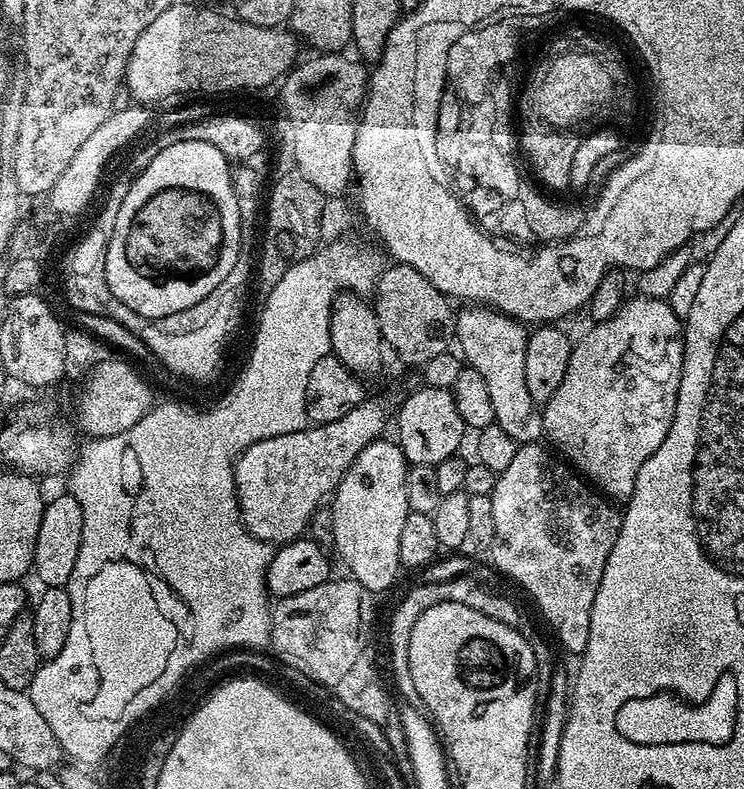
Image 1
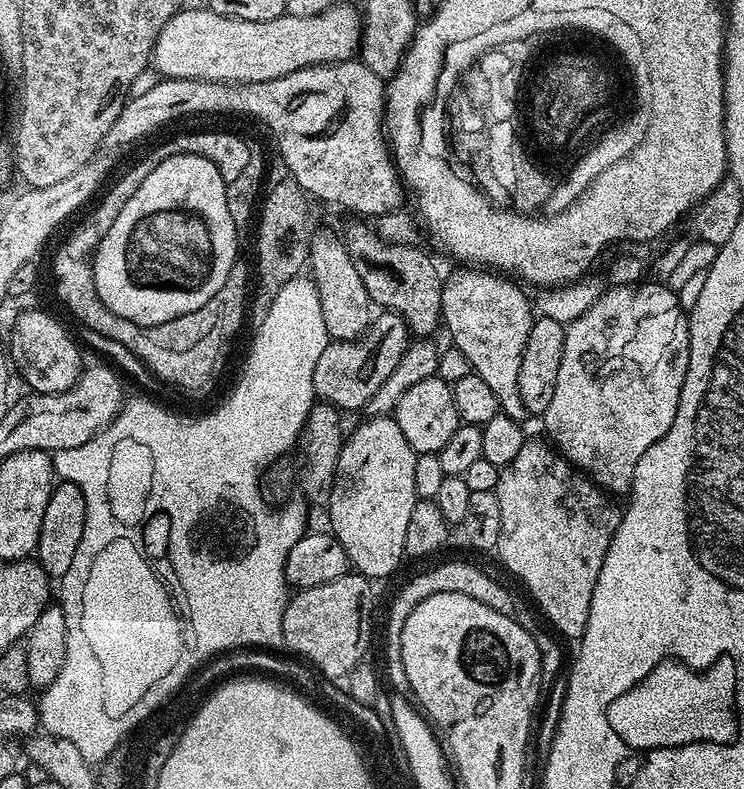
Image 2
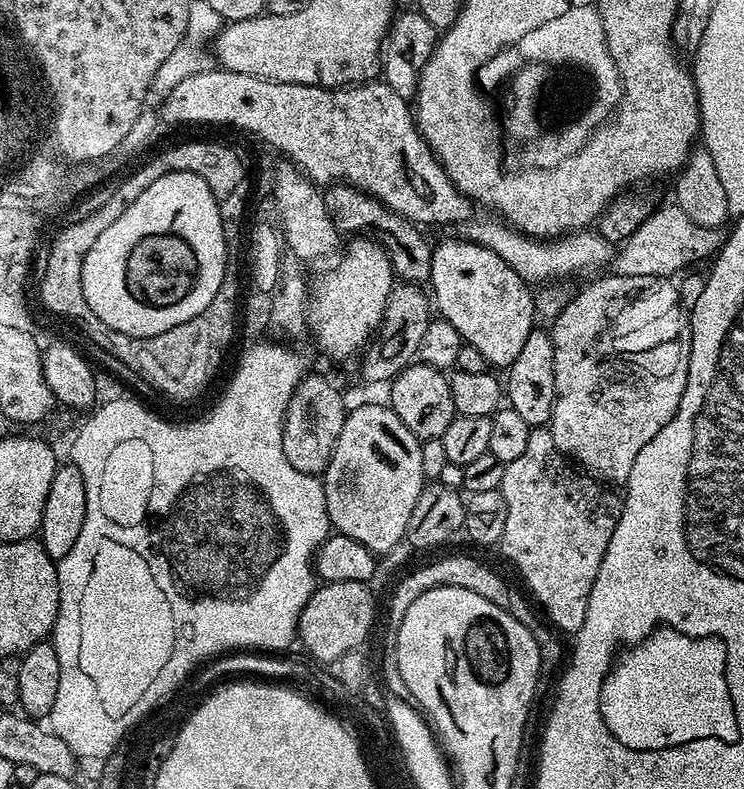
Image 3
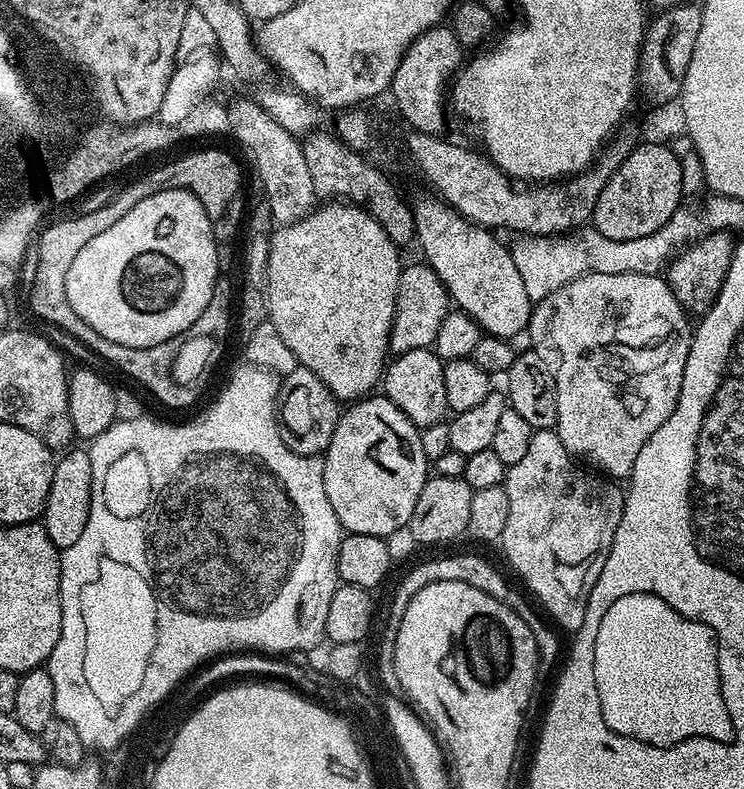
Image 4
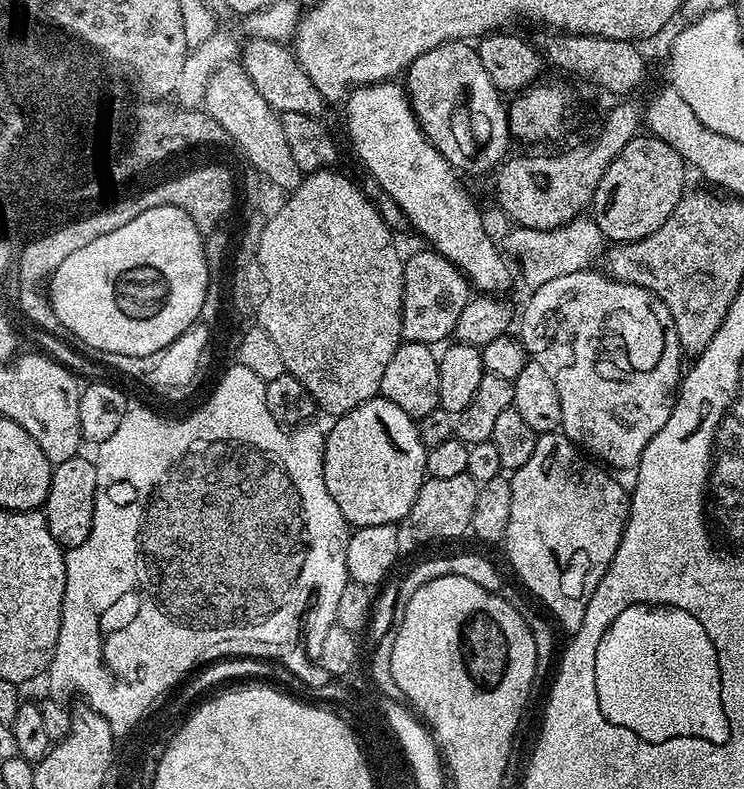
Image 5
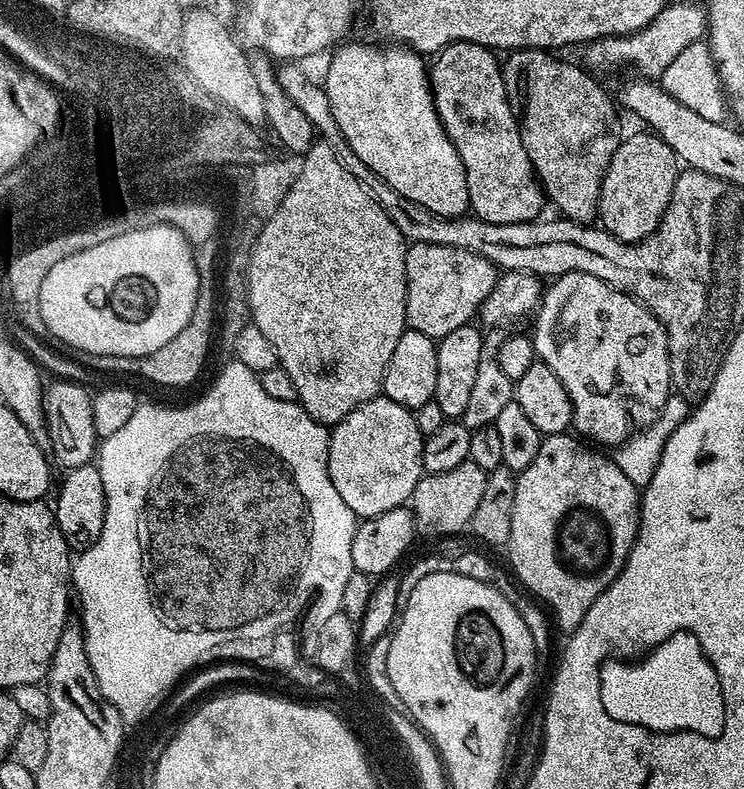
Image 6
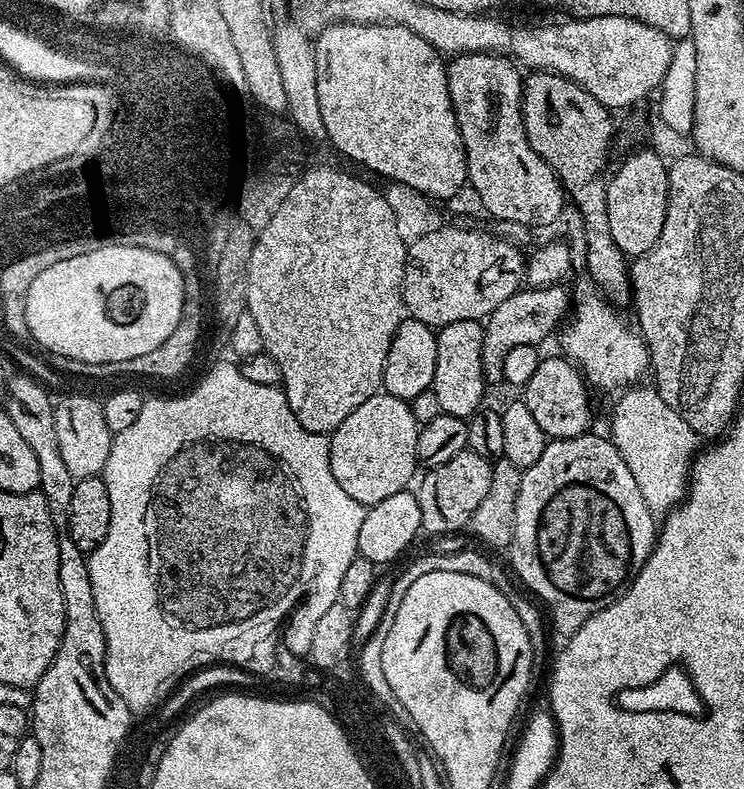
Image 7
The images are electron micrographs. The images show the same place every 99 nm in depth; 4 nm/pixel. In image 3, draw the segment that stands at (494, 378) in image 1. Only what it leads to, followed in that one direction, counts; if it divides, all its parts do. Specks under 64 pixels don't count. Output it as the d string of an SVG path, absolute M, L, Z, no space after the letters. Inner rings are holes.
M455 238L455 240L444 240L440 245L437 243L433 247L431 284L430 292L434 297L435 311L437 308L440 311L437 313L446 322L450 322L454 330L458 330L461 341L474 346L474 350L482 353L493 369L509 368L514 358L518 358L522 345L526 342L526 338L530 338L538 320L534 292L529 283L520 278L498 254L494 254L493 250L472 241Z

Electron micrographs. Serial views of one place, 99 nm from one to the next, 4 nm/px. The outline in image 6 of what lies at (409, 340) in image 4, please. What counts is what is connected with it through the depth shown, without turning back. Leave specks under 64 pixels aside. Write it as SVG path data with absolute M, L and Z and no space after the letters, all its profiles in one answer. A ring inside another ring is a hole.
M412 244L406 254L406 314L411 331L421 332L439 341L450 330L473 323L482 302L496 285L498 269L484 256L465 248Z

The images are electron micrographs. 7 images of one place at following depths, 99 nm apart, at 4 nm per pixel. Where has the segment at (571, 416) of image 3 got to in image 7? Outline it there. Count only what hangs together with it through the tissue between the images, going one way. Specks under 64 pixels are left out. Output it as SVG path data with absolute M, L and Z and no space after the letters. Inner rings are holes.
M581 278L570 292L570 315L559 329L559 351L584 374L593 389L615 393L635 385L650 368L648 347L631 323L619 316L617 309L600 294L600 289L587 278Z

